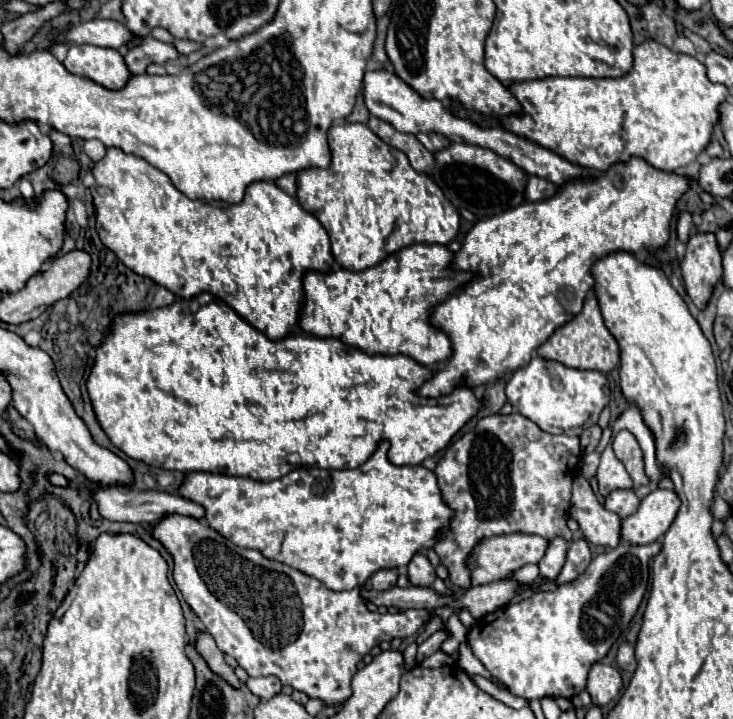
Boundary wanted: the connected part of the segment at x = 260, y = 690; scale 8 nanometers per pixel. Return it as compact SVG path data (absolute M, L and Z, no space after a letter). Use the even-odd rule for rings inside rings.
M261 676L261 678L249 678L247 688L259 696L261 700L269 700L273 694L281 692L281 682L275 676Z

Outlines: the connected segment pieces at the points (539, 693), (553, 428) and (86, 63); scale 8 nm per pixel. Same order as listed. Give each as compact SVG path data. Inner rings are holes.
M621 542L621 546L595 556L589 568L579 578L559 586L555 592L533 594L519 604L505 606L501 610L495 610L493 614L479 618L467 636L475 658L481 660L481 664L497 682L501 682L511 694L519 698L541 700L545 696L557 696L563 692L565 698L573 698L585 688L587 672L593 662L599 662L609 652L613 642L621 636L621 626L629 626L631 618L635 616L647 590L649 560L657 556L661 548L661 542L651 542L643 546ZM611 582L617 582L617 596L609 590Z
M539 356L509 378L505 394L515 412L533 420L549 434L573 432L575 428L585 430L593 426L601 410L611 402L609 380L603 372L567 368L559 362L545 362Z
M91 44L69 46L63 66L71 74L85 76L109 90L119 90L121 86L125 86L125 82L131 76L123 56L117 50L91 46Z

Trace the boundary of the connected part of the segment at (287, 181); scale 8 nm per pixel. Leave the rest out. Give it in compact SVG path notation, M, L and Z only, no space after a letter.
M287 174L287 176L281 176L277 180L277 186L281 190L285 190L289 196L295 196L297 194L297 176L295 174Z

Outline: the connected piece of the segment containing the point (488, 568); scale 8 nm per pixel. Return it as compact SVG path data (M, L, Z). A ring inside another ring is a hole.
M507 534L507 536L493 536L483 540L481 546L475 548L475 554L471 558L471 568L473 568L473 586L479 584L489 584L501 578L507 578L513 570L525 566L525 564L535 564L541 560L549 546L549 540L535 536L535 534Z

